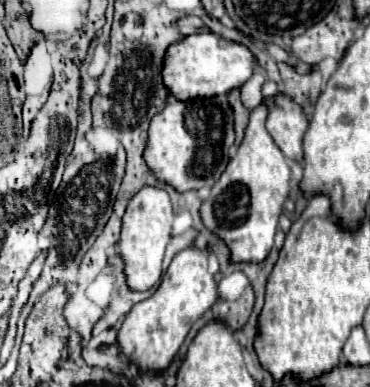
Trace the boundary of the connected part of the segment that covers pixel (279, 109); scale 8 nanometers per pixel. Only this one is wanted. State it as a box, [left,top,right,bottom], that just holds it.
[262,94,308,162]

